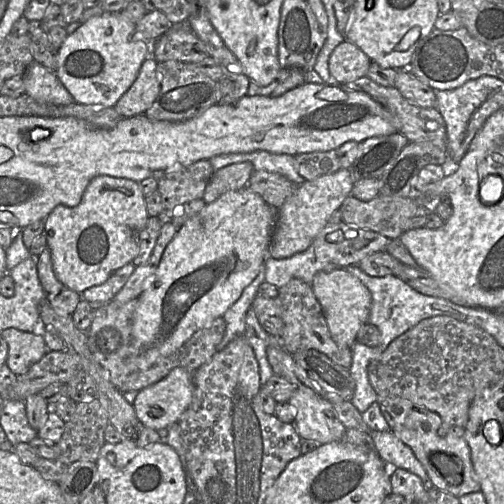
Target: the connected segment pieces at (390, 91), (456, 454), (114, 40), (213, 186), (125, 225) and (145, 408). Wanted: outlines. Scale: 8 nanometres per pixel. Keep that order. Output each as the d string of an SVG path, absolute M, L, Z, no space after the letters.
M364 76L355 81L348 82L340 86L345 91L357 91L368 94L373 100L380 103L399 122L399 132L402 133L409 142L430 141L442 149L447 149L447 130L445 121L439 112L434 108L422 108L412 104L405 99L395 87L385 87Z
M379 394L377 402L390 430L413 451L436 490L450 493L457 498L481 490L464 428L451 426L446 435L440 436L438 430L443 420L436 412L395 395Z
M125 10L105 12L67 36L57 51L55 73L76 103L114 107L136 80L143 62L150 57L150 44L136 34L136 24L127 17Z
M251 162L236 163L215 171L204 192L205 203L210 204L229 191L247 187L254 171Z
M97 176L88 184L75 207L56 206L45 218L47 247L55 276L79 294L98 286L139 253L139 233L149 215L140 184L126 178Z
M174 368L164 379L138 391L133 408L144 426L157 431L179 421L193 400L193 372Z

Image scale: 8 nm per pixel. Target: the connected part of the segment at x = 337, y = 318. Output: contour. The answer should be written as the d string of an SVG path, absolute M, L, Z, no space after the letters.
M344 268L319 271L313 278L312 289L321 305L332 338L340 347L351 349L360 327L368 321L372 305L369 289Z

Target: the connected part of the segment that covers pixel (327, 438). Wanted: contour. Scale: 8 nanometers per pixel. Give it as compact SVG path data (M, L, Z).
M296 389L289 404L296 410L294 425L302 439L314 440L320 445L344 441L347 428L332 405L312 389Z

